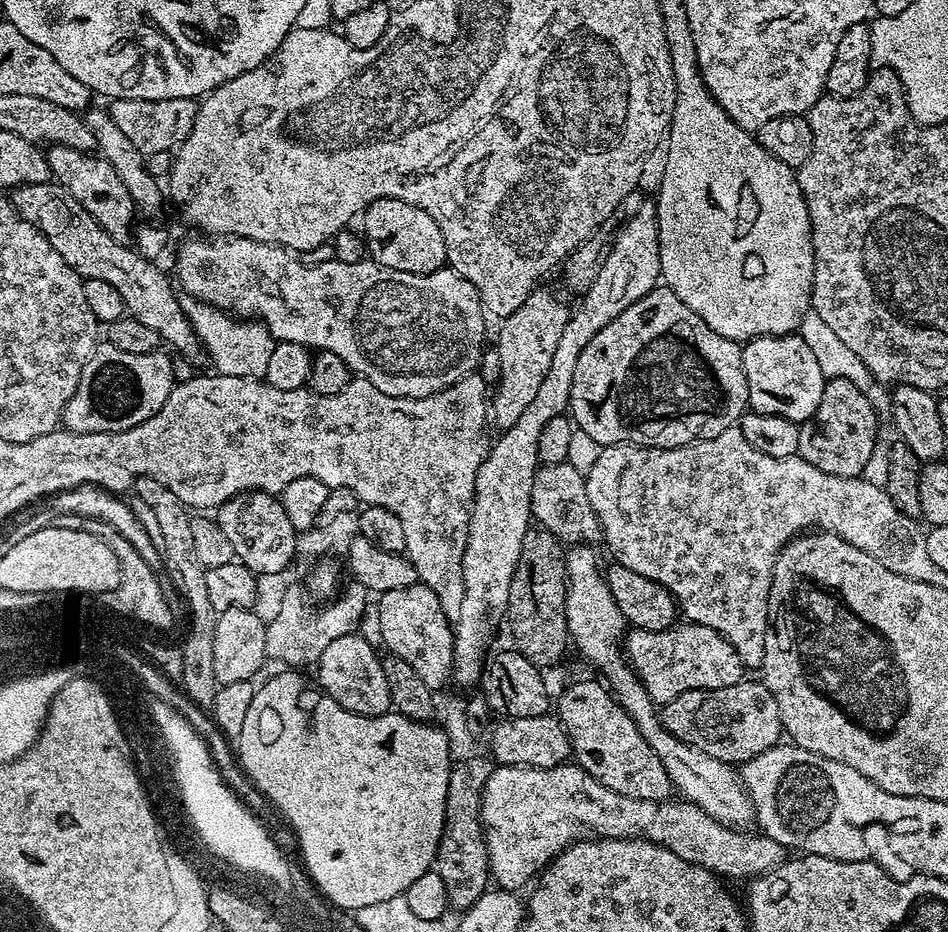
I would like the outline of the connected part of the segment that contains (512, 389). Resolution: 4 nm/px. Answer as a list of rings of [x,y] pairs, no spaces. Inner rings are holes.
[[[537,286],[514,314],[503,317],[500,341],[494,344],[494,351],[501,356],[501,376],[490,400],[490,416],[497,429],[503,430],[518,422],[522,410],[530,406],[538,386],[542,386],[542,378],[546,378],[546,370],[550,370],[554,349],[558,346],[558,338],[562,338],[562,330],[566,330],[569,315],[569,305],[564,305],[543,286]]]

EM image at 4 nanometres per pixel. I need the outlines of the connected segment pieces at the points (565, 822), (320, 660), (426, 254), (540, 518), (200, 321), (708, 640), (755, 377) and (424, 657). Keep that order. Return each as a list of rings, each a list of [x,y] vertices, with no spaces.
[[[565,762],[555,765],[552,768],[530,768],[522,765],[499,765],[490,774],[490,778],[486,778],[484,789],[480,792],[480,826],[484,832],[484,846],[488,855],[488,871],[491,879],[494,881],[495,887],[500,890],[520,890],[528,879],[539,877],[540,873],[547,867],[549,861],[557,856],[564,848],[569,848],[571,844],[575,844],[578,840],[586,840],[592,837],[603,838],[605,840],[631,840],[639,838],[641,840],[649,840],[655,844],[660,844],[666,850],[670,850],[674,854],[678,854],[678,858],[682,858],[691,864],[702,866],[707,872],[715,872],[721,878],[727,876],[744,876],[743,878],[751,878],[753,876],[765,876],[770,870],[777,868],[779,864],[784,863],[786,859],[786,849],[778,842],[774,842],[774,838],[757,834],[751,836],[751,831],[732,828],[728,824],[718,822],[714,818],[710,818],[710,814],[706,814],[706,810],[702,810],[696,804],[690,804],[683,798],[669,798],[657,803],[654,800],[639,800],[638,798],[630,798],[622,794],[614,794],[614,790],[610,790],[606,786],[602,786],[602,782],[598,782],[590,774],[586,774],[586,770],[582,770],[575,762]]]
[[[359,634],[334,638],[314,662],[315,683],[338,706],[359,716],[383,716],[391,709],[390,690],[386,690],[386,674],[382,674],[381,657],[377,649]]]
[[[394,198],[376,200],[362,213],[364,230],[363,241],[366,252],[377,264],[390,270],[402,270],[410,274],[425,276],[445,267],[448,255],[442,242],[442,230],[438,230],[438,222],[426,214],[424,208],[414,206],[410,202],[402,202]]]
[[[567,462],[563,464],[545,464],[537,467],[536,477],[532,486],[532,519],[539,527],[545,529],[561,542],[583,542],[585,545],[595,545],[595,540],[601,539],[600,523],[594,514],[594,506],[590,506],[590,498],[584,485],[585,473],[574,470]]]
[[[191,298],[183,301],[184,313],[199,338],[203,351],[208,352],[217,373],[222,376],[263,377],[270,354],[277,341],[272,339],[270,330],[255,318],[237,318],[235,315],[220,311],[201,300]]]
[[[677,622],[666,630],[632,628],[626,636],[626,659],[636,671],[636,677],[642,682],[646,694],[658,706],[678,698],[678,694],[686,694],[686,690],[718,690],[722,686],[734,686],[746,676],[742,658],[738,658],[738,650],[734,650],[734,646],[730,646],[730,642],[726,642],[718,630],[691,622]]]
[[[800,335],[756,336],[743,345],[743,350],[742,370],[746,370],[748,408],[758,414],[774,414],[778,418],[786,418],[798,425],[809,420],[814,410],[818,410],[818,402],[822,402],[826,379],[814,358],[814,350],[802,342]]]
[[[419,582],[404,586],[401,589],[390,590],[389,592],[379,593],[378,596],[378,615],[379,625],[382,626],[383,647],[388,647],[387,651],[393,656],[402,658],[430,686],[433,690],[440,690],[444,680],[446,684],[446,670],[452,666],[452,633],[453,625],[442,614],[442,606],[438,606],[438,598],[434,590],[430,590],[424,584]]]

